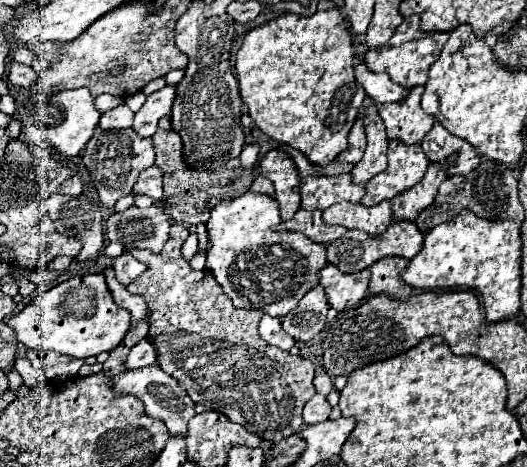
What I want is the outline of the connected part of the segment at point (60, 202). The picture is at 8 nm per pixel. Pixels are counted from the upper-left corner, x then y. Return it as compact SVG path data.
M52 195L44 201L44 207L58 233L78 237L82 241L82 251L76 257L78 261L98 257L104 245L104 231L100 205L94 199L86 195Z

